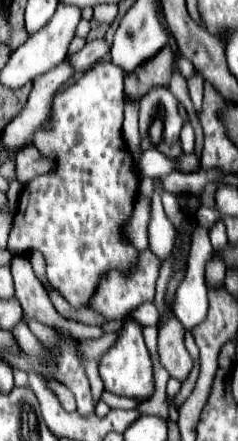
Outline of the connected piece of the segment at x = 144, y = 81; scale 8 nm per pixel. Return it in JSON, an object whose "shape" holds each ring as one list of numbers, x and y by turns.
{"shape":[[171,45,163,47,155,57,147,59,143,65,139,65,137,71,131,71,125,75,125,91,127,97,139,101,143,91,157,87,157,85,167,85,171,81,173,69,175,69,175,49]]}

